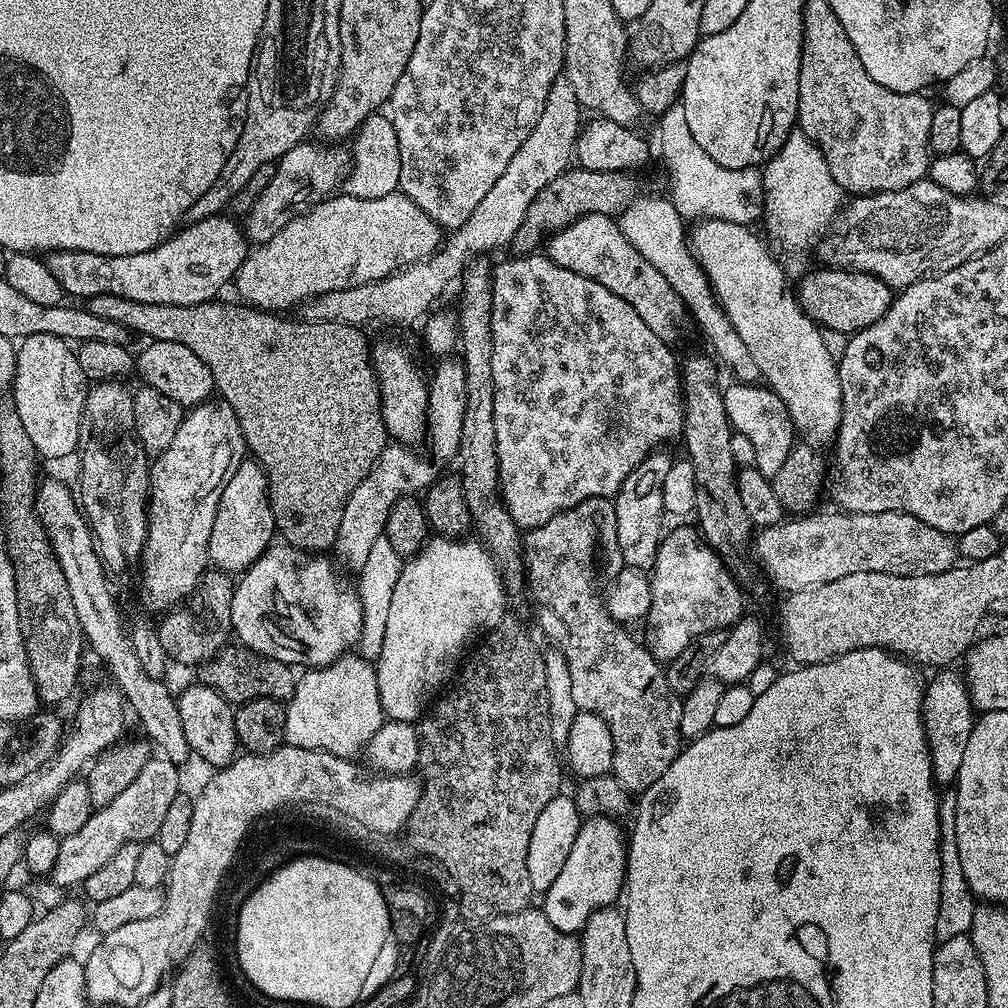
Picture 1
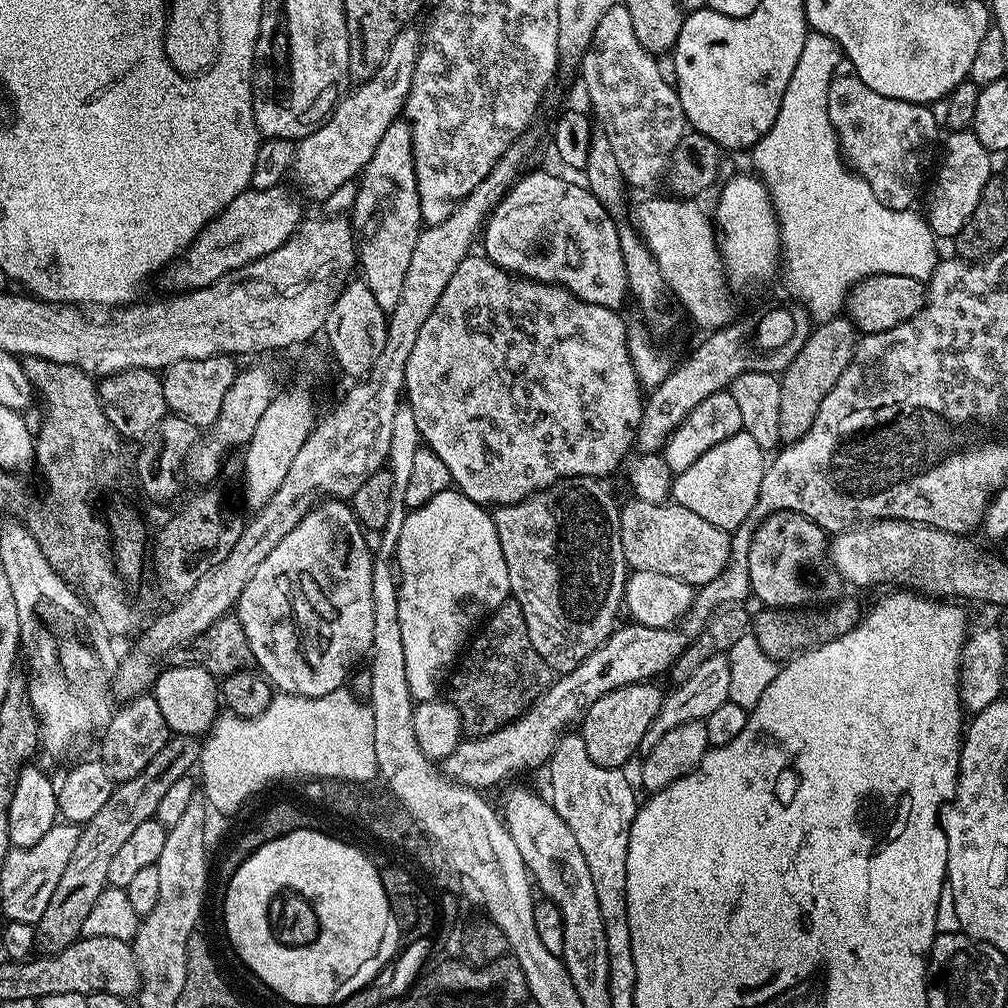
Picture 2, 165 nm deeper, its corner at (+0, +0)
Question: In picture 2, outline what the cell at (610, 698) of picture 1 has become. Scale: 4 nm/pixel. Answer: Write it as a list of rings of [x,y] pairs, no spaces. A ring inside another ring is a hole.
[[[567,476],[564,480],[557,480],[555,484],[551,484],[543,492],[535,492],[533,496],[528,496],[513,504],[499,505],[492,512],[492,521],[498,530],[498,542],[502,542],[502,554],[506,558],[506,570],[510,574],[511,595],[520,604],[522,614],[526,618],[526,630],[530,630],[530,642],[534,642],[534,650],[538,650],[538,654],[542,654],[548,667],[556,674],[574,670],[586,657],[594,654],[594,650],[601,648],[609,634],[618,627],[616,611],[621,611],[622,608],[625,579],[630,568],[624,561],[623,546],[620,541],[621,509],[618,507],[618,503],[616,504],[615,498],[600,484],[603,483],[599,479],[590,476]]]

